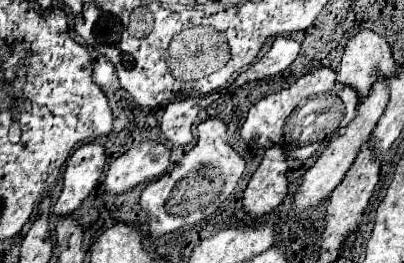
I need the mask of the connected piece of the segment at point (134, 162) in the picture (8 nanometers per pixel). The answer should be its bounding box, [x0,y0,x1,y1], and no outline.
[105,141,171,193]

